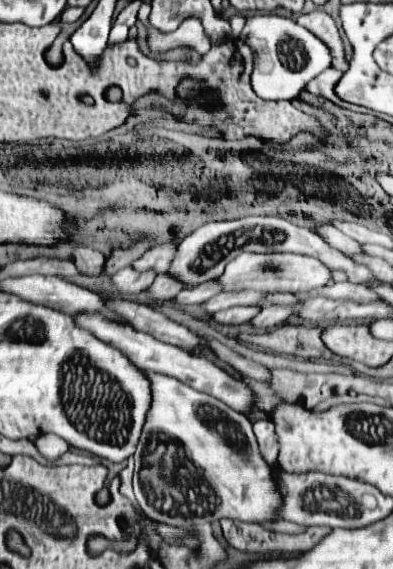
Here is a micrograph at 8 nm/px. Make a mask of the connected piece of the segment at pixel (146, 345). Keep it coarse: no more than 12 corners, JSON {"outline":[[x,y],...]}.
{"outline":[[102,312],[72,318],[142,370],[246,414],[252,392],[210,360]]}

